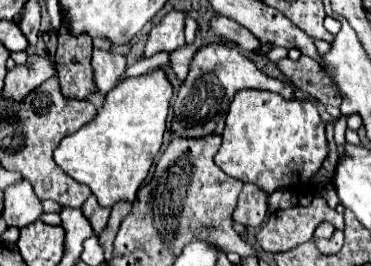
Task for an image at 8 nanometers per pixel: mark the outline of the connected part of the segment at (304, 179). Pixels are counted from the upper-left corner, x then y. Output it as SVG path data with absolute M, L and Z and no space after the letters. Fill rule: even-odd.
M244 89L238 91L230 103L222 147L214 161L226 175L256 183L268 195L282 187L302 191L302 185L304 189L310 187L310 179L328 155L324 125L318 109L310 101L284 101L270 91Z

